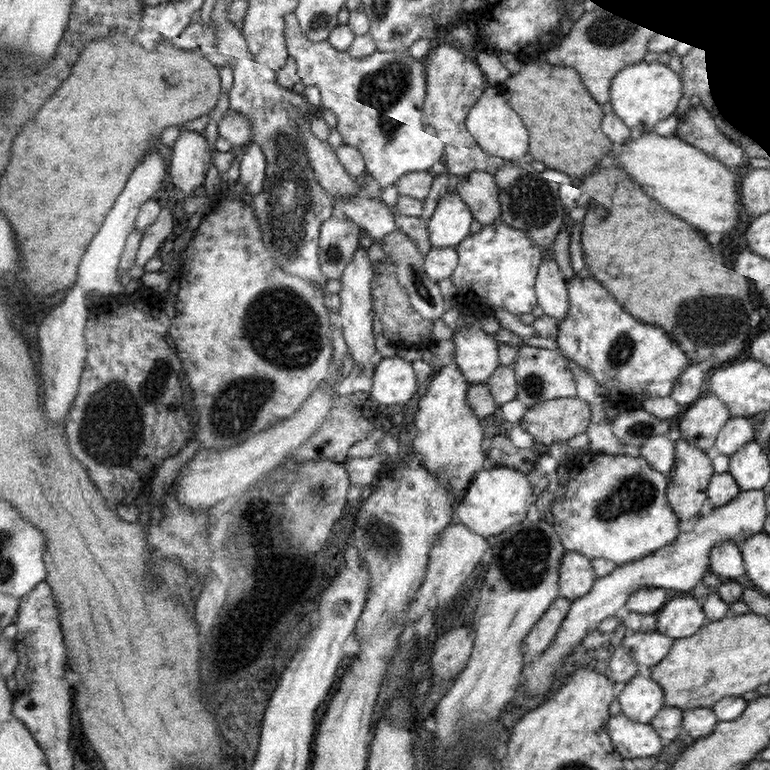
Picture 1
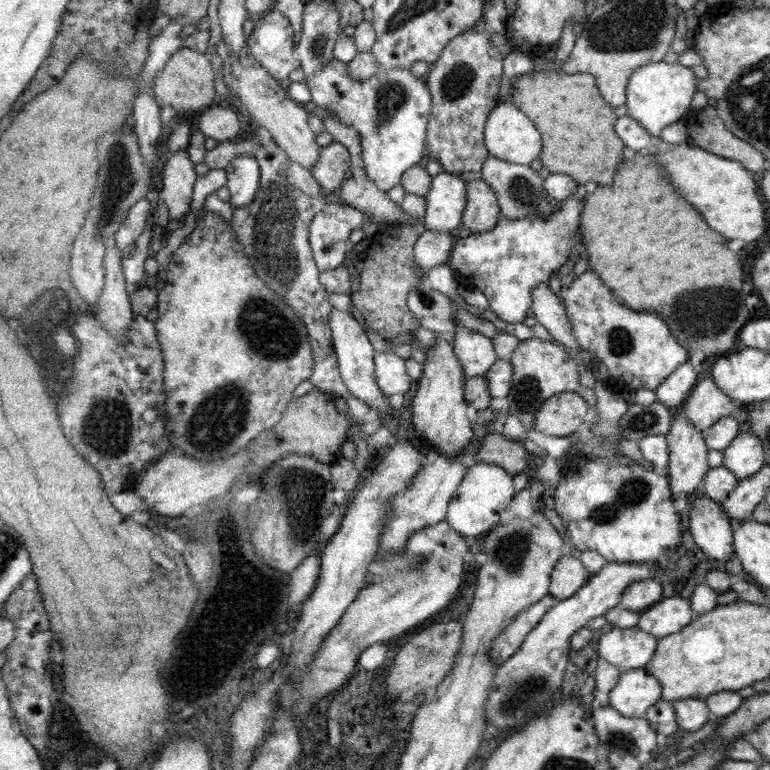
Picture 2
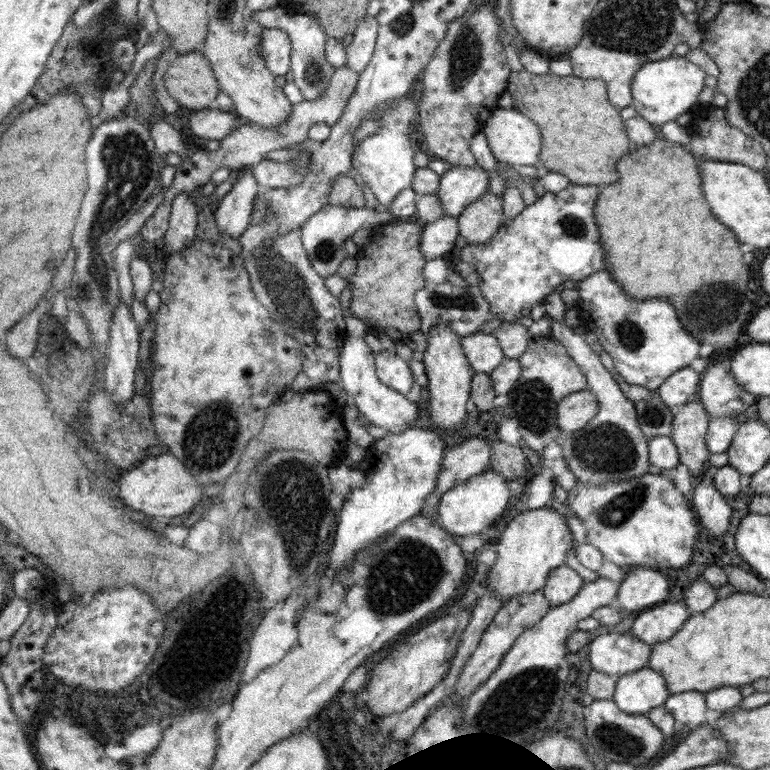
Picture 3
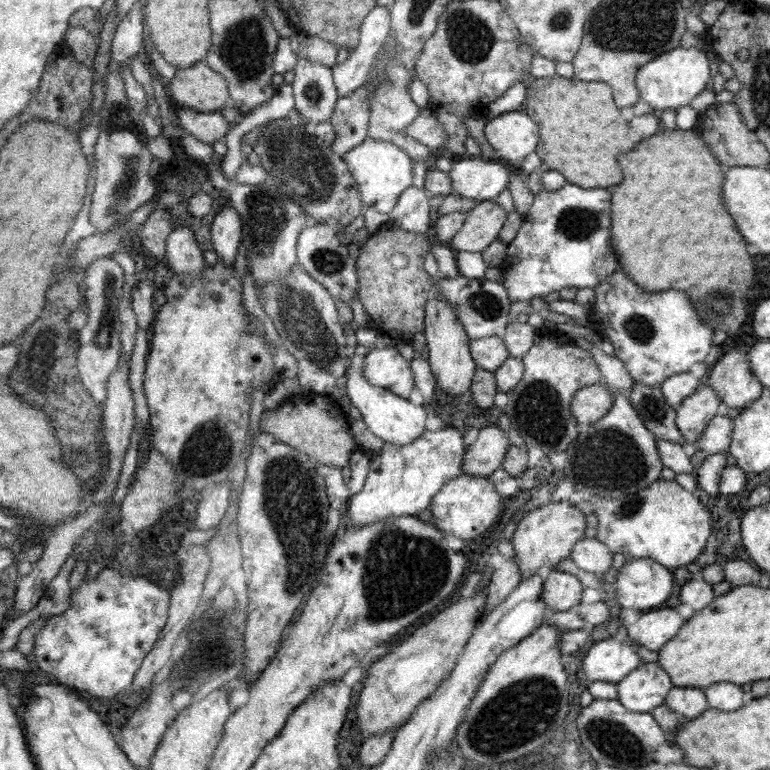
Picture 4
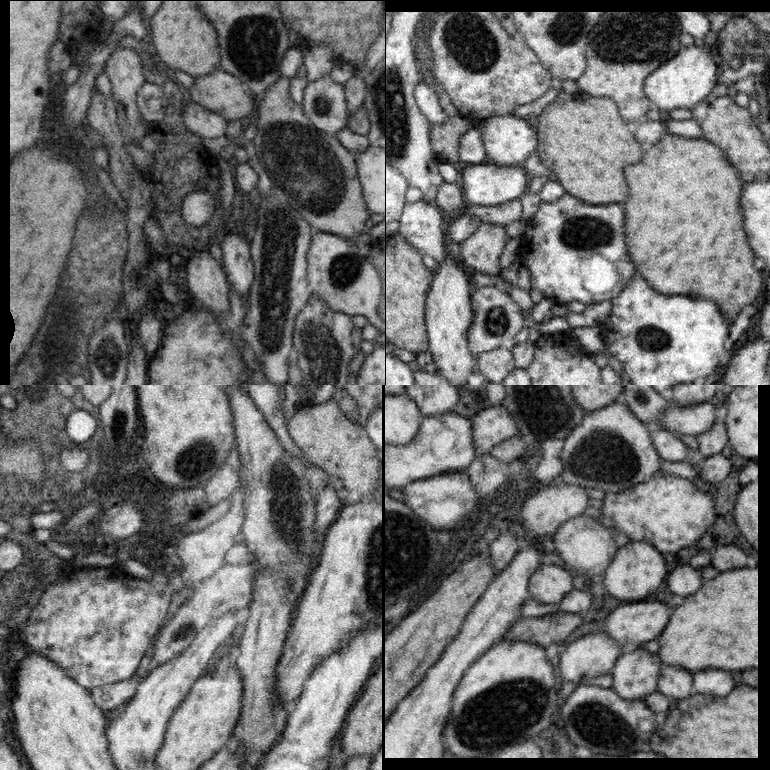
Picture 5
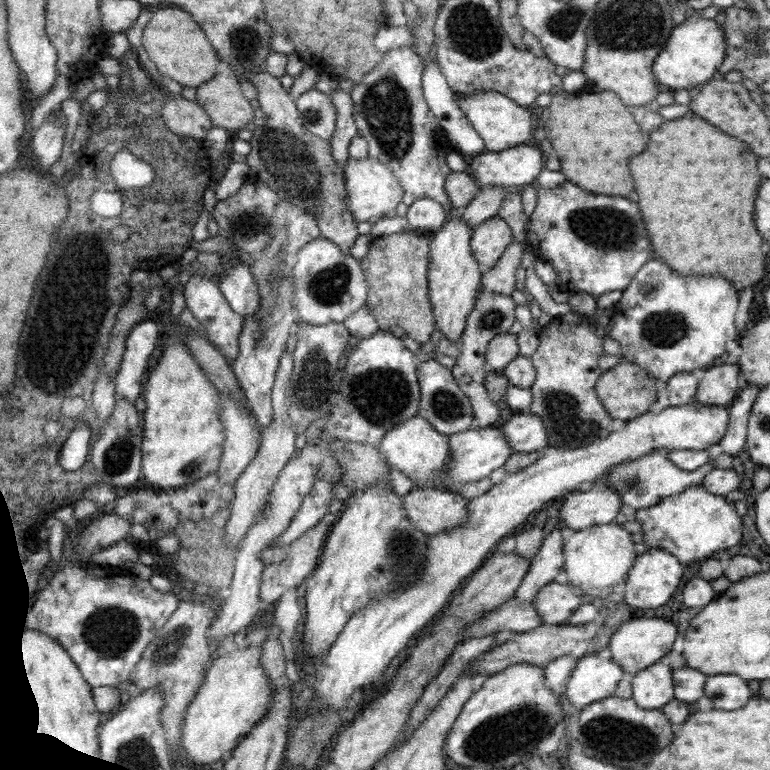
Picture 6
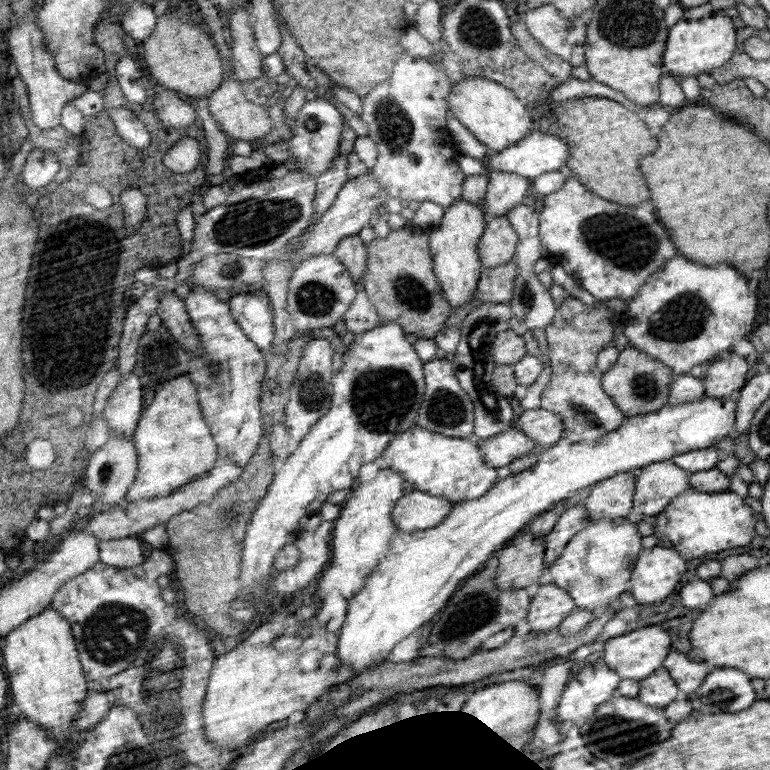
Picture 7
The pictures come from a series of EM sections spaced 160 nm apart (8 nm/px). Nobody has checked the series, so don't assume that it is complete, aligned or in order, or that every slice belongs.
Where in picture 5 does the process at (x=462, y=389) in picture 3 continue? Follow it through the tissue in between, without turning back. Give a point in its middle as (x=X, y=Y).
(x=448, y=316)

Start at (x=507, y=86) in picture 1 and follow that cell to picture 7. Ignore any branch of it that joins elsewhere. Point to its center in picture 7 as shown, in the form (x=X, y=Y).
(x=605, y=143)

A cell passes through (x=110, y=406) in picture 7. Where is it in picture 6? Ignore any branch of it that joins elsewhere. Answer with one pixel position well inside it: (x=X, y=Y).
(x=130, y=378)

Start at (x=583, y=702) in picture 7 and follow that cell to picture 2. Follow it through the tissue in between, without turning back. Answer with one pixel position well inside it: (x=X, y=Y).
(x=631, y=649)

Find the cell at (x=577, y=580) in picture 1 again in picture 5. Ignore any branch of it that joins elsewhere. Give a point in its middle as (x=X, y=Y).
(x=549, y=584)

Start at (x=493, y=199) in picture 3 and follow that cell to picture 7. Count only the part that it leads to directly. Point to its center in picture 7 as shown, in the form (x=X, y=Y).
(x=497, y=245)

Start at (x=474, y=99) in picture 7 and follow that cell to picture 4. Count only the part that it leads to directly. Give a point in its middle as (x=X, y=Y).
(x=513, y=135)

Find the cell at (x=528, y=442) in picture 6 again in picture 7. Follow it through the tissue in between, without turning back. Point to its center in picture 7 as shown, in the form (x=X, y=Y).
(x=545, y=429)

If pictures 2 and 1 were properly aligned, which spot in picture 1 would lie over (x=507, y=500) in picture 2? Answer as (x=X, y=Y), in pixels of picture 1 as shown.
(x=517, y=504)

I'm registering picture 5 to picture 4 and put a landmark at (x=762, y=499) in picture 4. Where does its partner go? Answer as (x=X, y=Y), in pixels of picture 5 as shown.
(x=749, y=487)

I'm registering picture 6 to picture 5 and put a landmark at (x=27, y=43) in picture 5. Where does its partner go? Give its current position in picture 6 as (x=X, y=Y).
(x=17, y=43)

